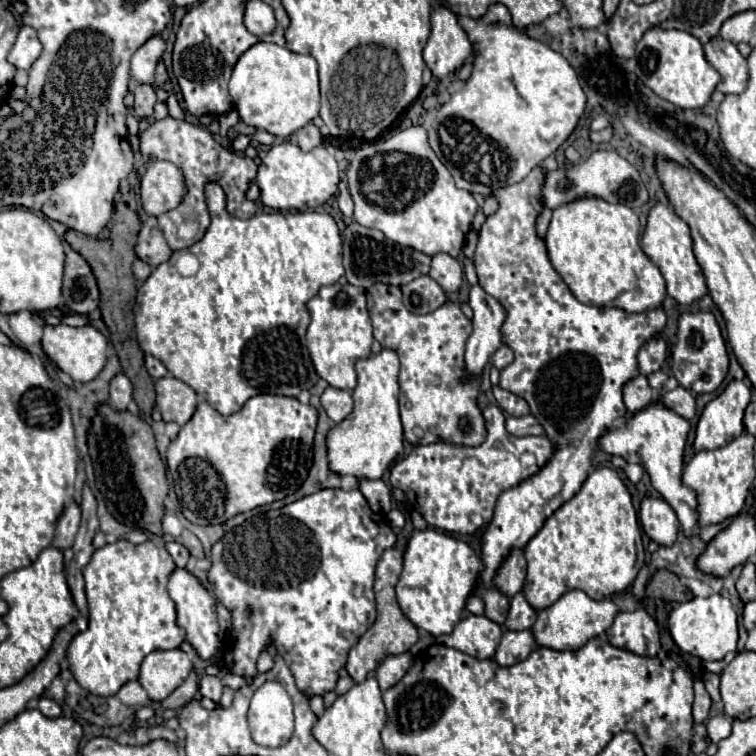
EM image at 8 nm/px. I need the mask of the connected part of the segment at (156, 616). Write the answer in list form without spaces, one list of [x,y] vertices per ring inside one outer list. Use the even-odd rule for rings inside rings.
[[[125,539],[109,543],[97,549],[83,569],[85,593],[89,603],[89,627],[77,633],[67,649],[67,661],[77,683],[91,691],[93,695],[115,695],[127,681],[139,677],[139,665],[143,657],[151,651],[177,649],[185,641],[185,631],[175,625],[175,603],[167,595],[167,581],[175,571],[175,561],[165,547],[157,547],[151,541],[141,545],[131,545]]]

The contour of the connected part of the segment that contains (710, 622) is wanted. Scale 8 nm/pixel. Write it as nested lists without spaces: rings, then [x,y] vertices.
[[[711,595],[711,597],[695,597],[691,601],[685,601],[673,609],[669,615],[669,631],[673,641],[683,653],[695,655],[703,661],[721,661],[727,653],[737,651],[739,638],[738,614],[735,613],[731,601],[723,595]]]

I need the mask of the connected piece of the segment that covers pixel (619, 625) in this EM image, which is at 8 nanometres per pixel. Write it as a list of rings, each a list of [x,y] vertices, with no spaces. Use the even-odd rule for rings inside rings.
[[[645,609],[619,611],[613,625],[607,629],[607,639],[619,649],[643,657],[655,657],[661,649],[657,623]]]

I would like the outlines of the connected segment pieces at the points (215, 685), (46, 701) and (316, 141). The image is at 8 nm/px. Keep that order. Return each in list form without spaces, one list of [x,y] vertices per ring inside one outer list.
[[[203,675],[201,677],[201,681],[199,681],[199,693],[203,697],[219,703],[221,691],[223,691],[223,683],[219,681],[219,677],[209,677],[209,675]]]
[[[41,697],[41,699],[39,699],[39,711],[41,711],[45,717],[61,717],[61,707],[59,707],[59,703],[55,703],[55,701],[49,699],[49,697]]]
[[[309,123],[309,125],[305,125],[303,129],[297,131],[297,143],[303,151],[311,151],[313,147],[319,147],[323,143],[321,131],[313,123]]]

